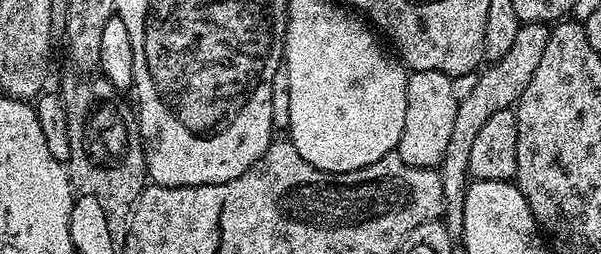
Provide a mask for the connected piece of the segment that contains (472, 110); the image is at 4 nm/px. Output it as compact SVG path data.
M522 23L509 52L500 59L492 61L487 66L488 70L484 69L478 75L479 82L472 84L471 91L467 95L465 93L462 95L457 120L453 124L449 144L445 148L445 156L437 167L445 207L445 225L449 231L459 232L463 228L463 201L469 185L469 151L473 148L473 140L477 140L477 132L481 132L481 127L485 125L485 120L489 120L489 116L512 109L518 103L529 80L533 80L533 72L537 72L537 64L541 64L541 56L545 52L545 44L549 44L550 35L551 31L544 23Z

